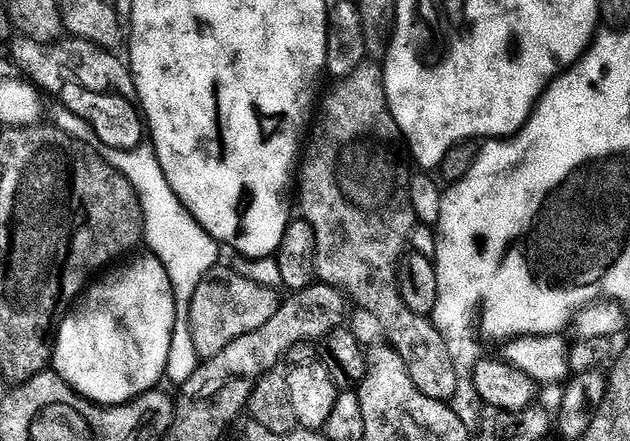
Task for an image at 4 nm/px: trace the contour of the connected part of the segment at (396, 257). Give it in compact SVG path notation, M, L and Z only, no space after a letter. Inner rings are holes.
M365 62L350 78L335 81L331 86L333 88L325 96L323 93L319 101L318 115L311 125L310 139L298 168L299 215L313 227L317 238L315 279L342 290L352 302L354 300L374 319L380 320L381 326L397 340L394 344L396 352L406 364L410 378L426 398L452 402L462 376L456 371L450 350L435 324L429 317L414 314L406 306L402 295L402 272L396 269L399 264L401 267L409 251L408 239L418 228L418 221L408 193L410 171L404 165L406 141L388 105L383 67Z

